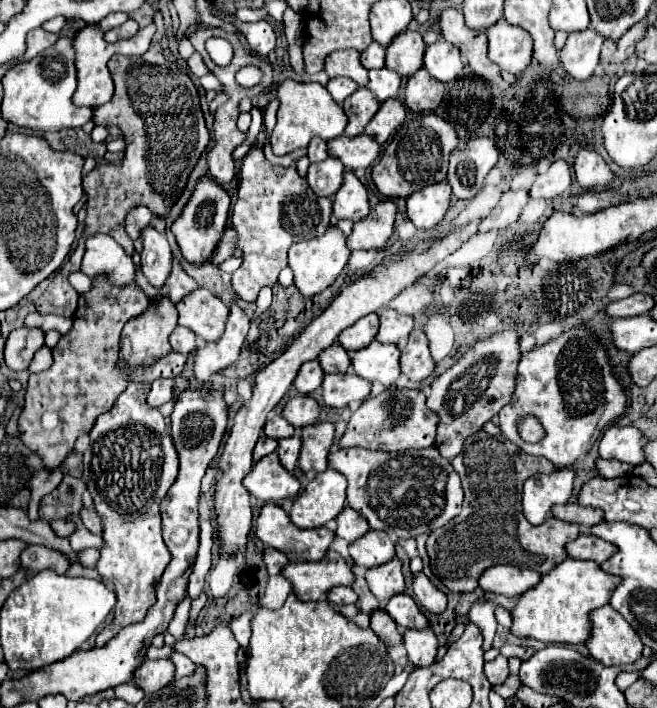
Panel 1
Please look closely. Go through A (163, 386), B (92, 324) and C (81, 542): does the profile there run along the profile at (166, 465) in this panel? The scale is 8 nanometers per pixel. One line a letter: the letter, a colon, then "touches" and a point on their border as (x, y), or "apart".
A: touches (147, 402)
B: touches (117, 400)
C: touches (102, 542)

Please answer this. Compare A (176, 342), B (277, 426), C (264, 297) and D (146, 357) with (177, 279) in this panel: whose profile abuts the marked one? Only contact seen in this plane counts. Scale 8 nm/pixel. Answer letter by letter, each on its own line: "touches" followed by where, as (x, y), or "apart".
A: apart
B: apart
C: apart
D: touches (169, 297)

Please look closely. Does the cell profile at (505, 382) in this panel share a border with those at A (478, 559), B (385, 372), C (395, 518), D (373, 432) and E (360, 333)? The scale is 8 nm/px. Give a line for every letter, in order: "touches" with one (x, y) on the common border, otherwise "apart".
A: touches (464, 441)
B: apart
C: touches (441, 454)
D: touches (438, 418)
E: apart

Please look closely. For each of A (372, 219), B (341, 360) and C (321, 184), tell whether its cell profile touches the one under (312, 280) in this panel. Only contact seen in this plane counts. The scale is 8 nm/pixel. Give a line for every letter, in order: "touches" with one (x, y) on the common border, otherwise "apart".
A: touches (347, 244)
B: apart
C: apart

